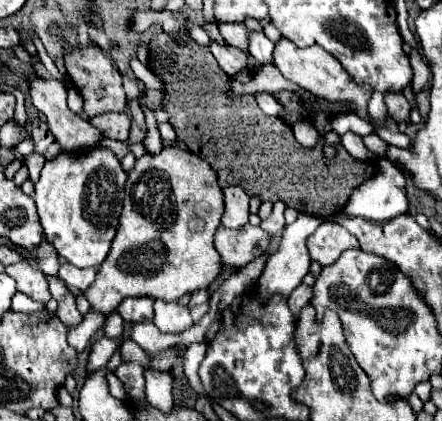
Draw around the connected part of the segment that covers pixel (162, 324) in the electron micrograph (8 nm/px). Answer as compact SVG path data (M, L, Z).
M156 301L154 303L154 325L162 333L182 333L192 325L190 309L180 303L166 303L166 301Z

